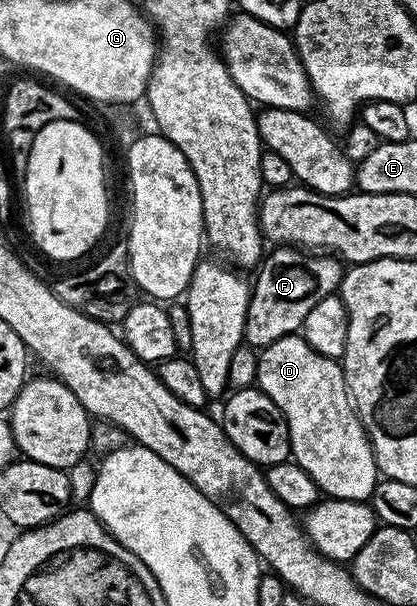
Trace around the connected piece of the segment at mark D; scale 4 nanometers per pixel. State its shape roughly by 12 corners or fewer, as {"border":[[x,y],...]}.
{"border":[[298,333],[260,348],[256,386],[292,462],[331,499],[372,500],[369,434],[338,360]]}

